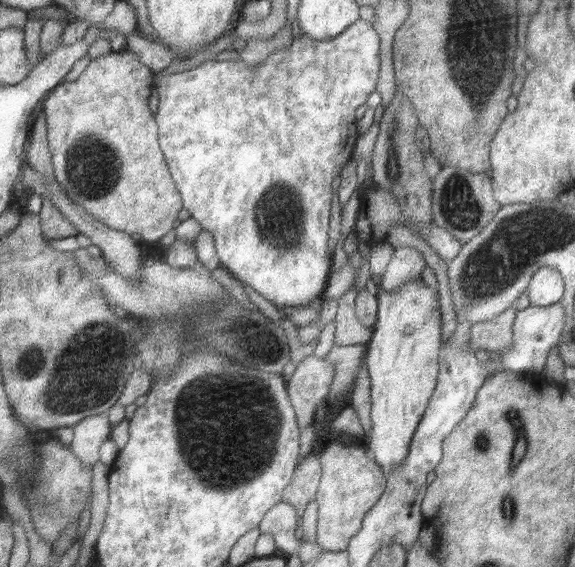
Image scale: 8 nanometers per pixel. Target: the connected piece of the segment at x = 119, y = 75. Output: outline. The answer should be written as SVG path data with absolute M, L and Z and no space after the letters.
M128 47L120 51L111 51L93 60L87 70L76 81L64 82L57 87L57 90L46 101L44 110L47 113L47 117L49 117L49 140L53 149L58 181L67 189L71 199L83 206L91 216L99 217L99 220L105 222L106 225L131 234L140 234L143 236L142 241L144 243L158 246L161 238L165 238L169 232L173 232L177 228L175 222L179 220L179 216L183 212L184 195L174 178L172 167L167 164L167 156L163 152L164 147L161 146L161 138L159 138L157 116L149 106L151 104L151 96L153 96L156 88L155 78L156 72L142 62L141 56L133 48Z

